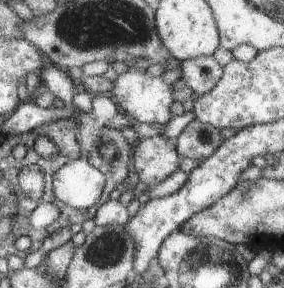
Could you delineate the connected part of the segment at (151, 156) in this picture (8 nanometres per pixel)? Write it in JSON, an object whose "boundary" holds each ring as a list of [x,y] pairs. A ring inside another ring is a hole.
{"boundary":[[[167,136],[140,138],[134,149],[134,178],[154,187],[180,169],[181,159],[177,144],[174,146]]]}

